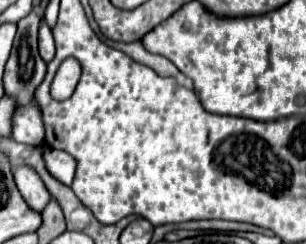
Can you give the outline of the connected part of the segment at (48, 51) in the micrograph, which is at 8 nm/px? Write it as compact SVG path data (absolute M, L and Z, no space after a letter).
M46 22L40 26L40 36L38 36L38 46L40 46L40 56L44 62L50 62L54 56L54 40L52 40L52 30Z

